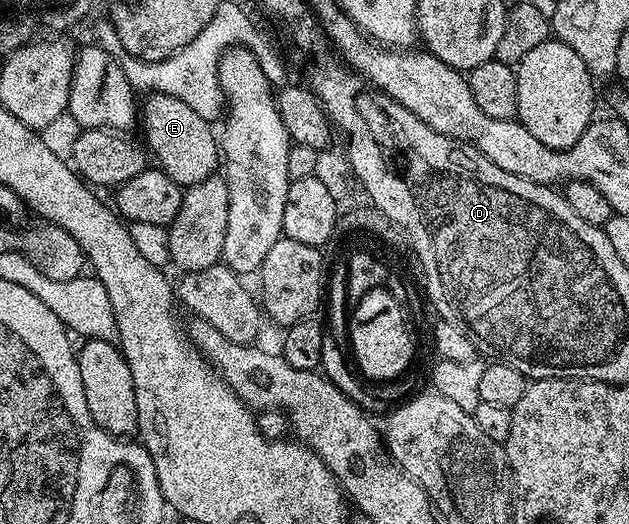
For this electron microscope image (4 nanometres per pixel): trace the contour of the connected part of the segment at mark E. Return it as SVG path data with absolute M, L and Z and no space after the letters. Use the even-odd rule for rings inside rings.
M155 92L146 97L145 104L143 100L139 108L139 124L145 127L148 151L157 155L156 163L161 171L182 186L211 178L219 168L219 136L213 133L214 125L199 118L187 102L179 102L171 94Z

